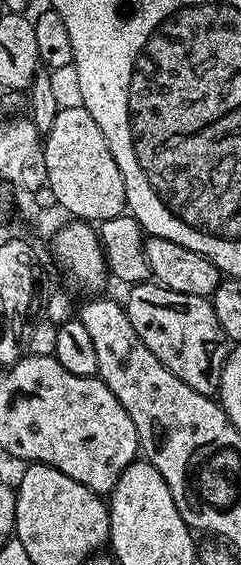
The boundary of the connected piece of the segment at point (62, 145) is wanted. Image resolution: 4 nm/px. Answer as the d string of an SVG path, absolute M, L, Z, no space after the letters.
M74 103L58 108L55 123L51 131L43 137L47 163L47 189L53 192L52 200L64 207L68 216L88 223L100 223L124 214L125 184L123 175L111 155L111 147L107 147L107 139L103 139L103 131L99 131L99 123L91 119L89 112L80 104Z

